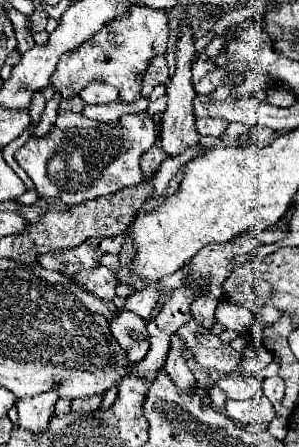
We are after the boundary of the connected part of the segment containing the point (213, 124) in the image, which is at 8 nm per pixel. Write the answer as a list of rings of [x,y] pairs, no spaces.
[[[202,117],[196,119],[196,129],[200,135],[212,135],[212,137],[220,137],[226,131],[228,123],[218,119],[218,117]]]

